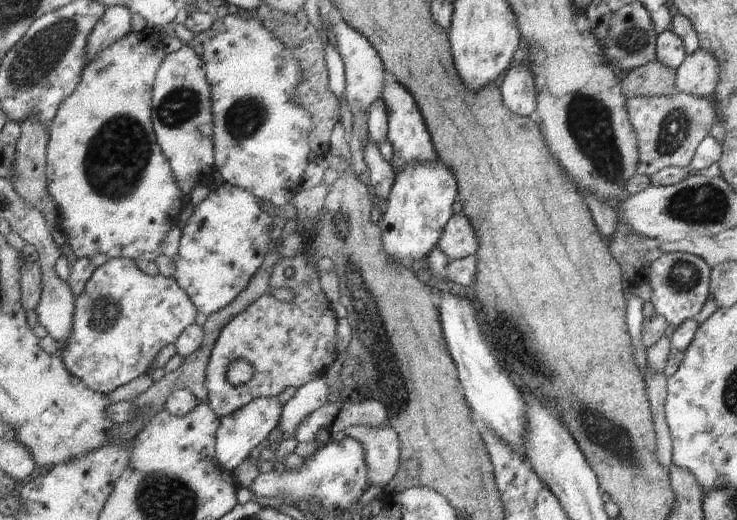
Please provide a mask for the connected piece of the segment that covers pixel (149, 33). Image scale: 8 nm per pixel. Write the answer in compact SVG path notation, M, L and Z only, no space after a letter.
M146 26L142 31L130 32L123 39L118 40L107 50L101 51L98 57L84 68L81 75L80 86L64 102L53 124L50 126L50 143L48 146L48 163L46 175L48 176L49 197L55 200L59 210L58 227L66 234L67 251L74 258L93 258L95 254L106 254L109 258L130 258L134 261L143 259L144 261L157 260L162 251L162 245L168 235L175 227L179 227L180 216L184 210L183 192L177 184L172 165L169 164L163 149L158 143L153 121L153 99L154 84L158 70L165 60L165 39L157 32L155 27Z

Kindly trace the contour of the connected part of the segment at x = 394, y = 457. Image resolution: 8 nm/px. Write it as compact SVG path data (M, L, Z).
M389 424L384 427L355 425L346 428L345 434L364 444L369 482L385 489L401 468L400 434Z

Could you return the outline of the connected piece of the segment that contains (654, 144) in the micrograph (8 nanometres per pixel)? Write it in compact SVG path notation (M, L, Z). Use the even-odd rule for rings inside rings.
M677 91L662 97L636 96L628 100L628 111L637 134L638 166L636 172L655 175L665 167L688 167L696 146L717 122L711 97L696 97Z

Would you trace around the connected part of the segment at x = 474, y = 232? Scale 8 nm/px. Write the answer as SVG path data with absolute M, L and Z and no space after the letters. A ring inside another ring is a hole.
M464 212L455 213L446 224L439 246L451 260L476 255L479 249L478 228L475 228Z

